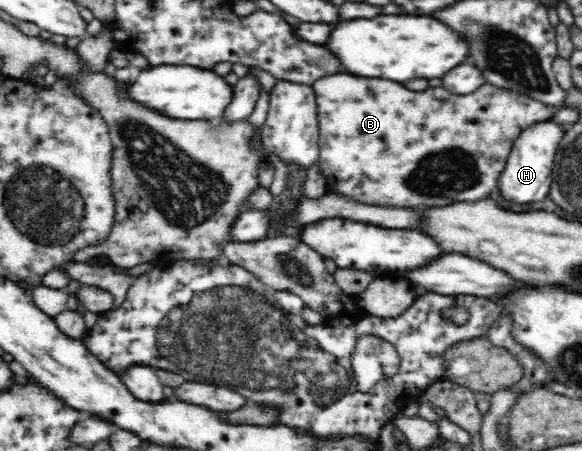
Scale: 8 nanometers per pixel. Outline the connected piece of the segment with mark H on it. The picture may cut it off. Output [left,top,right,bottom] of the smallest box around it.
[497,120,565,204]

